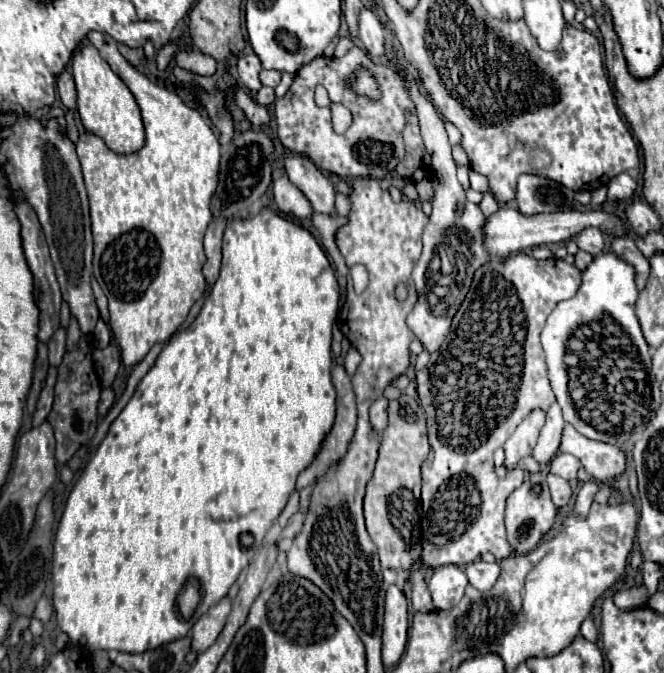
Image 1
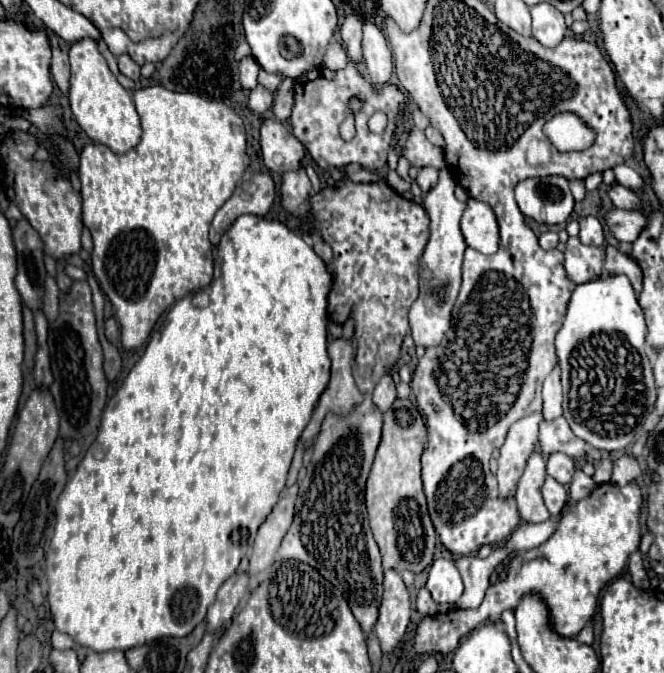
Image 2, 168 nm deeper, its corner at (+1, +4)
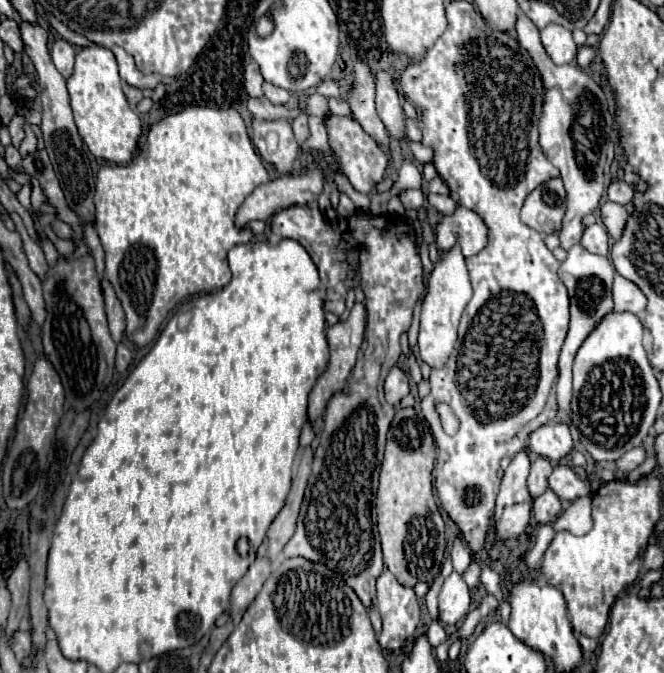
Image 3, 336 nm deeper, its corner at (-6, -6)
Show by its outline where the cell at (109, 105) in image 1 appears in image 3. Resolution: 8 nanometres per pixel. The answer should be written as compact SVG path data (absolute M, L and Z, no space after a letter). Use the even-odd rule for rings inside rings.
M103 46L81 48L75 58L75 70L67 80L67 90L71 96L71 108L79 136L87 144L89 152L107 162L127 164L133 158L137 140L141 136L141 120L131 110L121 90L121 78L113 52Z

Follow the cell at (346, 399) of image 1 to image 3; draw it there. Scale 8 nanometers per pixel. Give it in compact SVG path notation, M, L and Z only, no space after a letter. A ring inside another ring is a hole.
M361 302L353 304L347 320L339 320L337 324L325 328L325 336L327 336L327 344L329 344L329 362L327 362L327 370L321 374L321 378L317 378L313 390L309 392L309 418L311 420L323 416L327 400L337 390L341 390L345 386L345 382L351 374L351 368L355 366L357 352L359 352L359 346L361 346L361 340L363 340L363 332L365 332L365 306Z

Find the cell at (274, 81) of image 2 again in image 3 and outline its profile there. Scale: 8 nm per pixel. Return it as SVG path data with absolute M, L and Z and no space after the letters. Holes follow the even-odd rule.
M269 82L263 84L263 92L265 92L265 98L269 98L269 102L273 102L273 104L287 104L289 98L291 98L291 94L287 90L277 88L277 86L269 84Z

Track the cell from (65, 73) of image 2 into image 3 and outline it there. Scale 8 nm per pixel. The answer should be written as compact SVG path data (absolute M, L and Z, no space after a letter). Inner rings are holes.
M63 38L55 40L51 46L51 60L53 60L55 68L61 72L61 76L69 78L73 74L73 60L75 60L73 44L65 42Z

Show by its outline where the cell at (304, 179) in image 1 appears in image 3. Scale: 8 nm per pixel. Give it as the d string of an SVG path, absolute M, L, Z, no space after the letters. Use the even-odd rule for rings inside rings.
M253 120L251 122L251 130L249 130L251 142L257 148L259 156L273 164L279 172L287 174L291 172L299 148L291 130L291 124L287 120Z

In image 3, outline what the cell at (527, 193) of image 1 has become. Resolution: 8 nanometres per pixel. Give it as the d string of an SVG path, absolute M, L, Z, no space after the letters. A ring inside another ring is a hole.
M551 178L537 186L521 208L521 222L539 234L561 230L565 216L565 188L561 178Z

